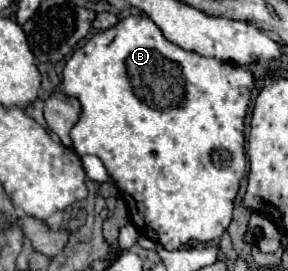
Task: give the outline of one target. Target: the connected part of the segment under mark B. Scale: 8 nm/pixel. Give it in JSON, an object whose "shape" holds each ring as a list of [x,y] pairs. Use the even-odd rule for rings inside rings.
{"shape":[[[128,16],[128,18],[120,20],[114,28],[94,34],[82,48],[74,50],[74,54],[66,60],[66,66],[64,66],[64,72],[62,72],[62,88],[68,96],[78,98],[80,104],[82,104],[80,120],[70,132],[76,154],[78,156],[96,154],[102,160],[106,172],[114,178],[114,182],[122,190],[122,196],[124,196],[128,210],[130,210],[130,222],[134,226],[138,226],[138,230],[144,230],[144,234],[148,238],[152,238],[154,242],[160,242],[168,250],[176,250],[178,246],[190,242],[190,240],[208,242],[208,240],[216,240],[216,238],[222,236],[222,232],[228,228],[228,224],[232,220],[232,204],[234,204],[234,198],[238,194],[240,180],[246,173],[244,119],[246,118],[246,110],[250,106],[252,88],[254,88],[254,76],[252,76],[250,70],[246,70],[244,66],[232,64],[232,62],[224,62],[224,60],[206,58],[206,56],[200,56],[200,54],[194,54],[194,52],[186,52],[186,50],[178,48],[176,44],[168,42],[162,36],[162,32],[158,30],[158,26],[148,16]],[[214,152],[224,152],[224,154],[228,154],[228,158],[220,158],[220,162],[214,164],[214,160],[212,160]]]}

